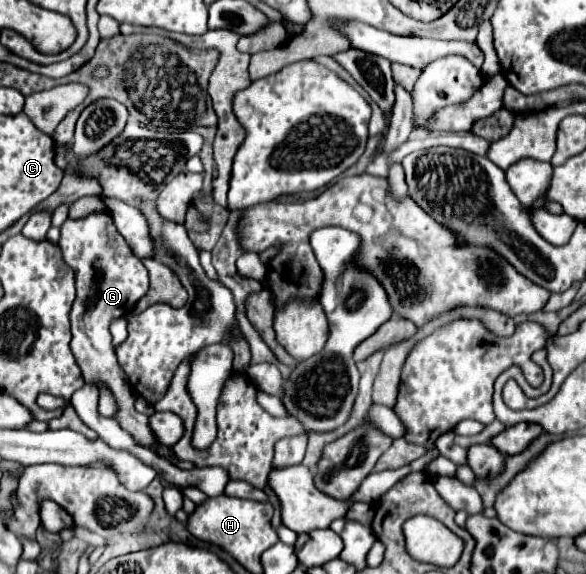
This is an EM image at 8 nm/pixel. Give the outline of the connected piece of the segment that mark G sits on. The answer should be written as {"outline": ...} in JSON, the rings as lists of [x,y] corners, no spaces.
{"outline":[[[102,211],[102,213],[90,213],[88,217],[82,217],[82,219],[72,219],[68,217],[64,221],[64,225],[60,227],[62,229],[62,237],[58,241],[60,249],[62,249],[62,255],[64,255],[64,261],[68,263],[68,267],[74,271],[76,275],[76,299],[74,299],[74,305],[72,305],[72,311],[70,311],[70,323],[72,323],[72,341],[70,341],[70,349],[76,357],[76,363],[80,365],[82,369],[82,375],[84,375],[84,381],[88,383],[94,383],[98,385],[100,381],[108,383],[108,387],[112,389],[114,397],[116,397],[116,403],[120,405],[118,409],[118,423],[130,431],[134,435],[134,439],[138,443],[142,443],[144,447],[156,447],[160,445],[160,441],[156,441],[152,437],[152,429],[148,425],[148,417],[138,413],[134,409],[134,401],[136,401],[136,393],[132,391],[132,385],[128,385],[128,377],[124,375],[124,371],[120,369],[118,361],[116,361],[116,353],[114,353],[114,347],[112,347],[112,335],[108,331],[108,325],[112,323],[112,319],[116,317],[126,317],[132,313],[134,305],[140,301],[140,297],[146,295],[148,291],[148,269],[144,267],[144,263],[132,253],[130,245],[124,241],[124,237],[120,237],[112,217]]]}

